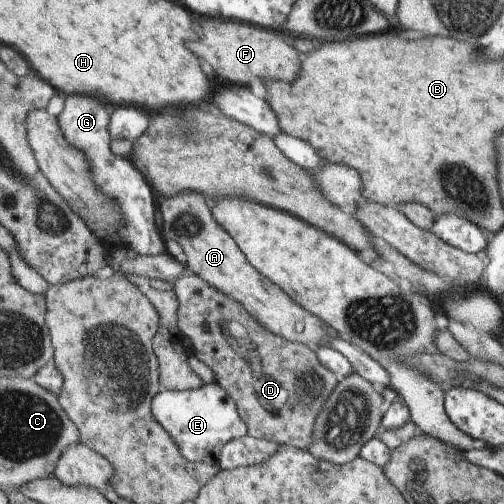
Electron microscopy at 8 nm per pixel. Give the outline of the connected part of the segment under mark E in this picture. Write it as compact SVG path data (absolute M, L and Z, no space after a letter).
M215 382L202 383L191 390L157 392L150 404L155 422L171 437L179 456L192 463L215 464L223 445L247 434L247 426L236 410L236 404Z

